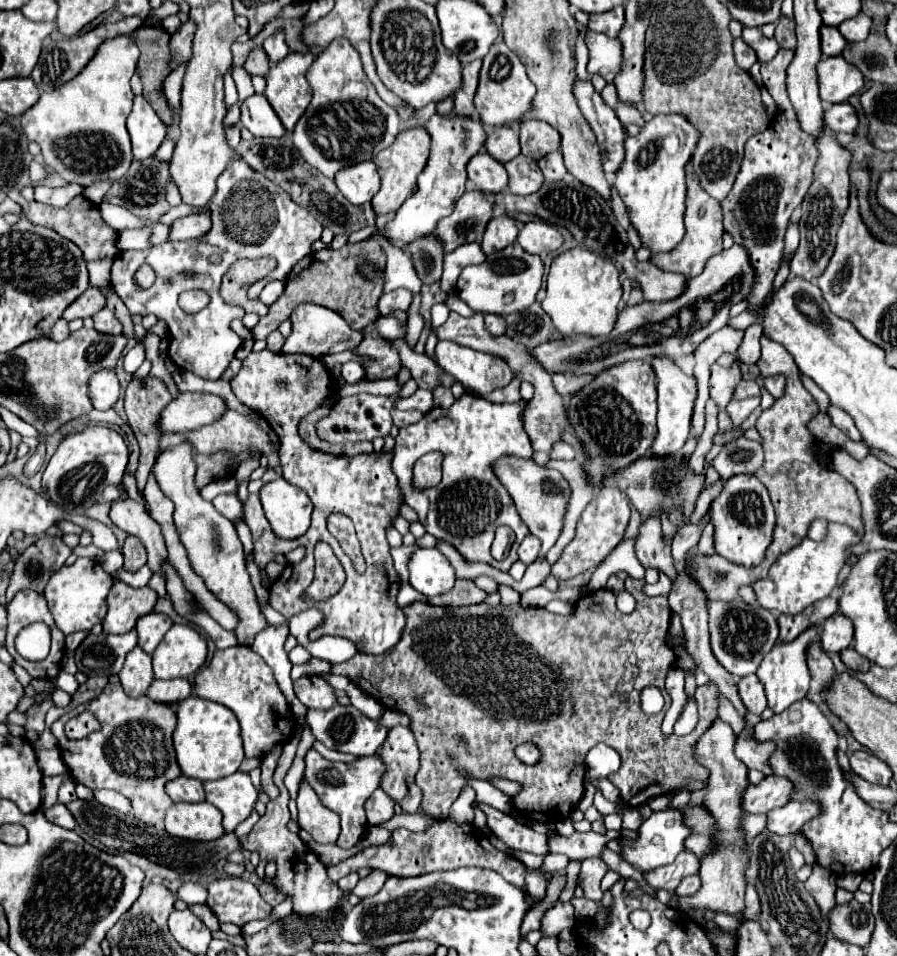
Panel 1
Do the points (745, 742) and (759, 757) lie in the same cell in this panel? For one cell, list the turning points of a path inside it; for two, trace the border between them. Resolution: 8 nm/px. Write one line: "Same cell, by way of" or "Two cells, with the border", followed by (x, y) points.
Same cell, by way of (749, 753)

